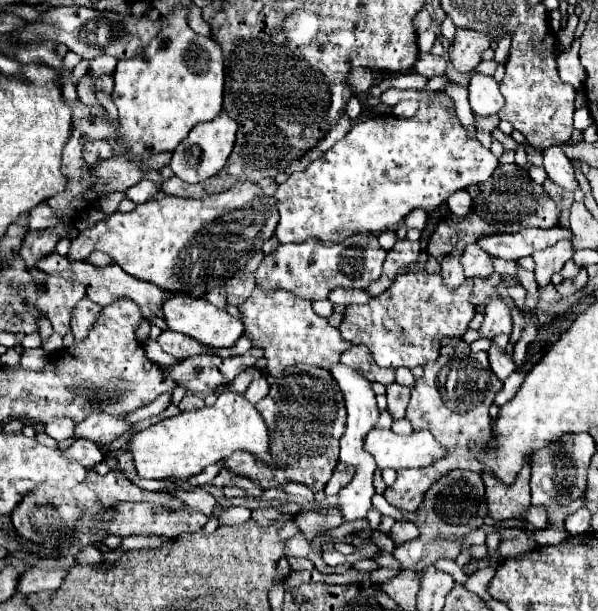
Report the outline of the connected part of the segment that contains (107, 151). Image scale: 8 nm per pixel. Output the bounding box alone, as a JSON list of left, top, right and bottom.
[84,141,114,163]

